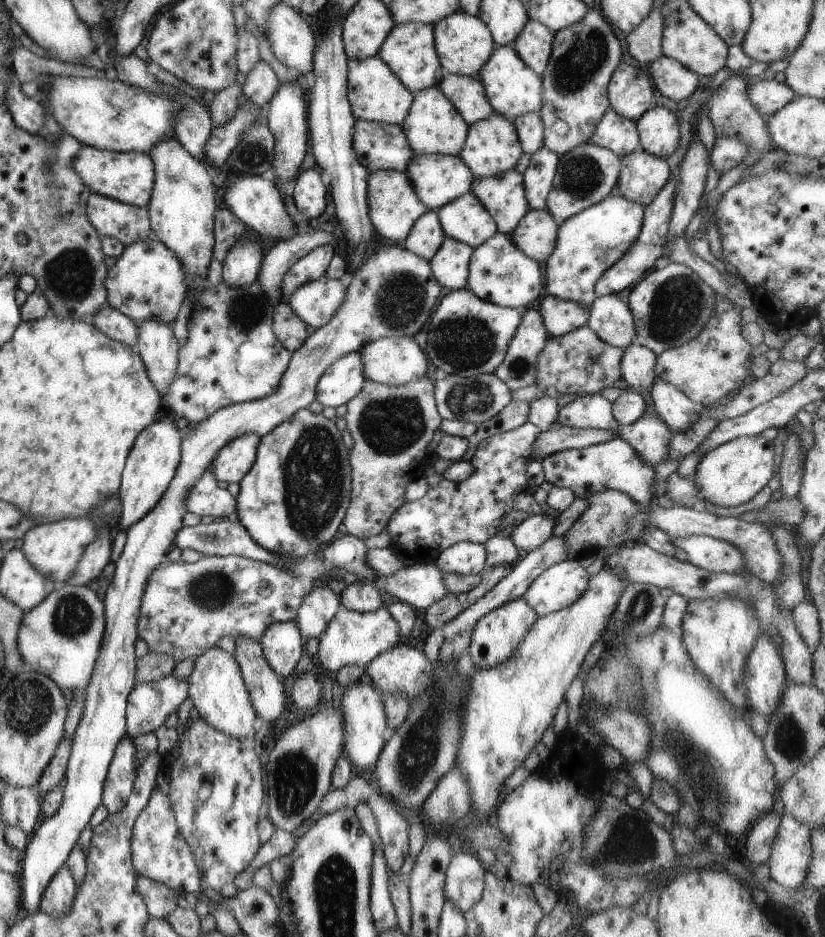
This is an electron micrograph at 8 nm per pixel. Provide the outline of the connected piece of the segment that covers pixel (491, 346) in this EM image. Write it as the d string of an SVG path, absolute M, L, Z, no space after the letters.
M467 287L445 294L432 310L425 326L423 351L431 364L446 374L476 377L492 373L505 356L507 343L513 338L522 310L502 307L475 296Z

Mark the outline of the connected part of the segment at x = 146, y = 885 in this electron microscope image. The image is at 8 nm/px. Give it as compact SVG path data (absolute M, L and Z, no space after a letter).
M137 877L135 888L145 903L149 918L166 918L166 914L177 906L176 898L179 897L179 894L164 884L145 877Z

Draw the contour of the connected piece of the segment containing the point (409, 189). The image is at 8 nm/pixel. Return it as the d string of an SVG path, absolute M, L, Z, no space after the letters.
M373 171L366 182L366 201L368 217L375 232L391 242L400 243L406 237L413 223L426 210L426 206L417 198L413 185L404 171Z

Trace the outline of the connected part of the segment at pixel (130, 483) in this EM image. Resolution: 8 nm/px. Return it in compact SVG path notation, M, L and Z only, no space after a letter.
M169 418L153 421L136 436L133 446L127 453L117 492L120 502L119 530L126 532L129 526L147 514L161 498L169 481L175 476L180 461L180 444L180 431L176 428L175 421Z

